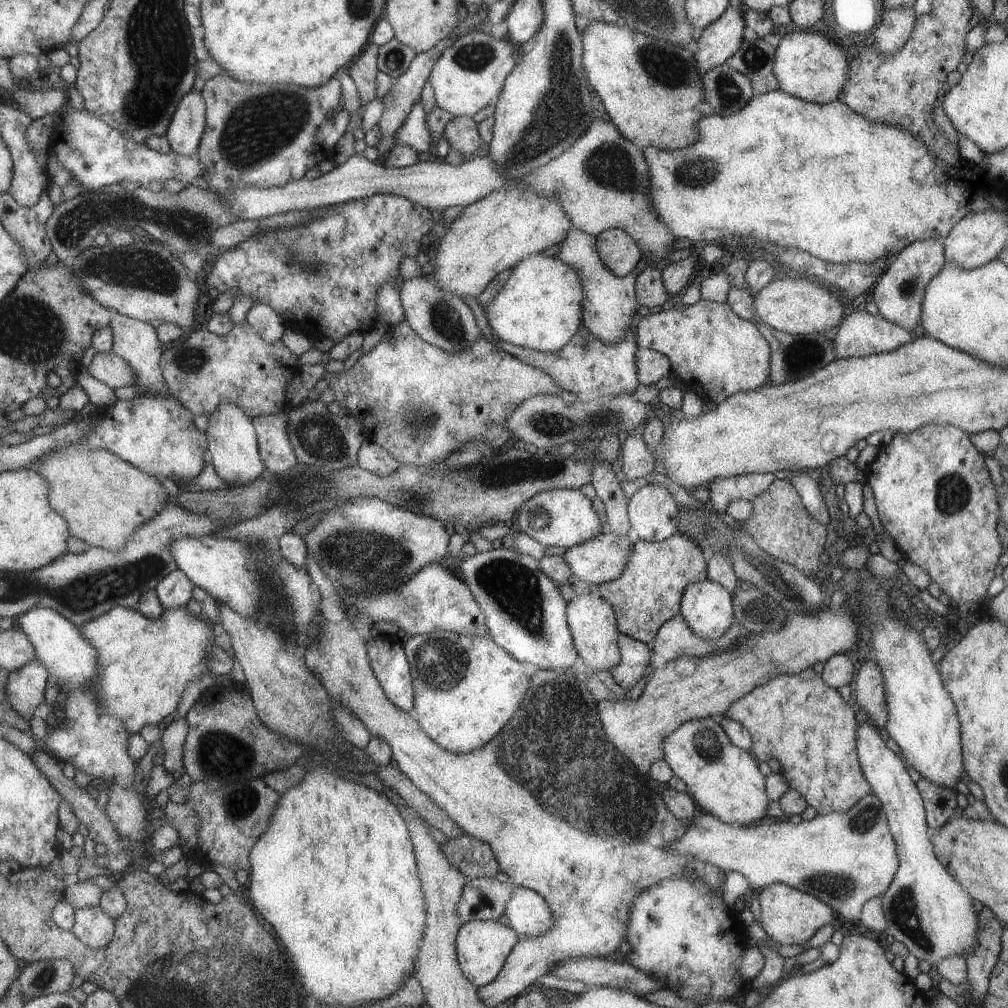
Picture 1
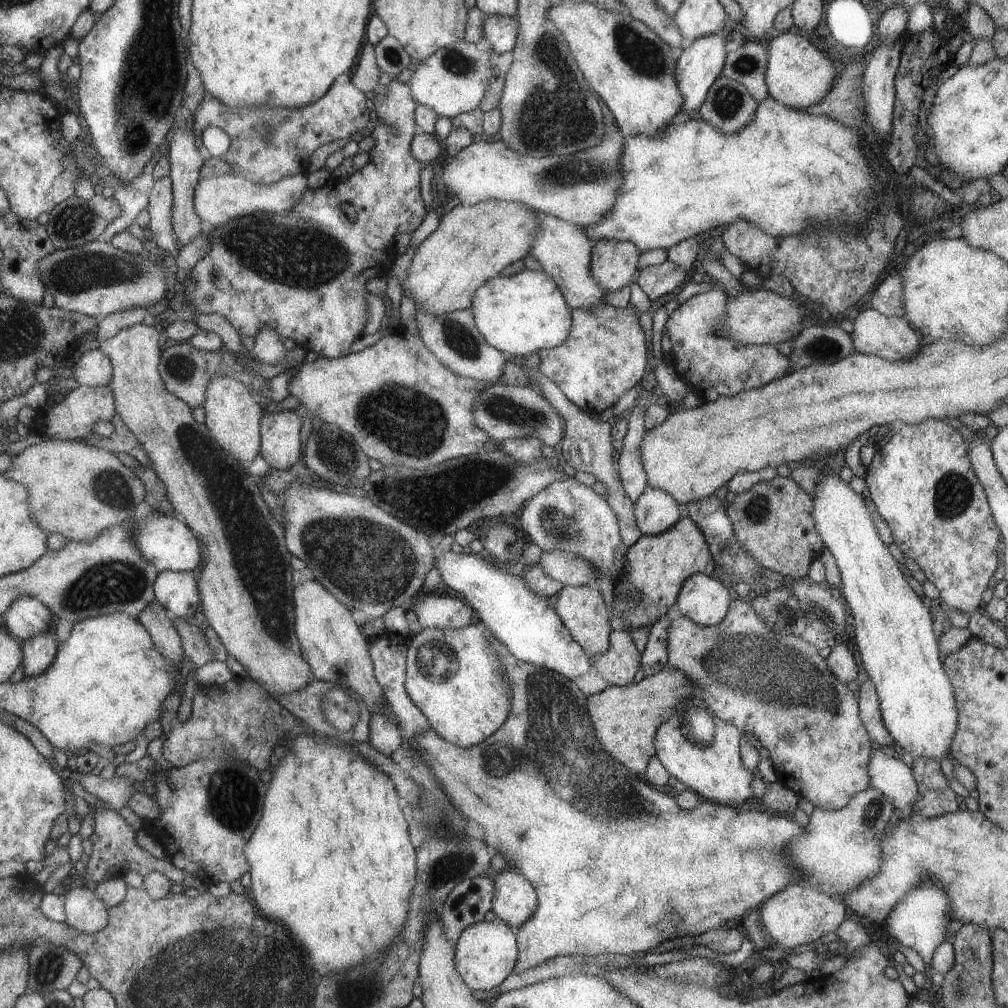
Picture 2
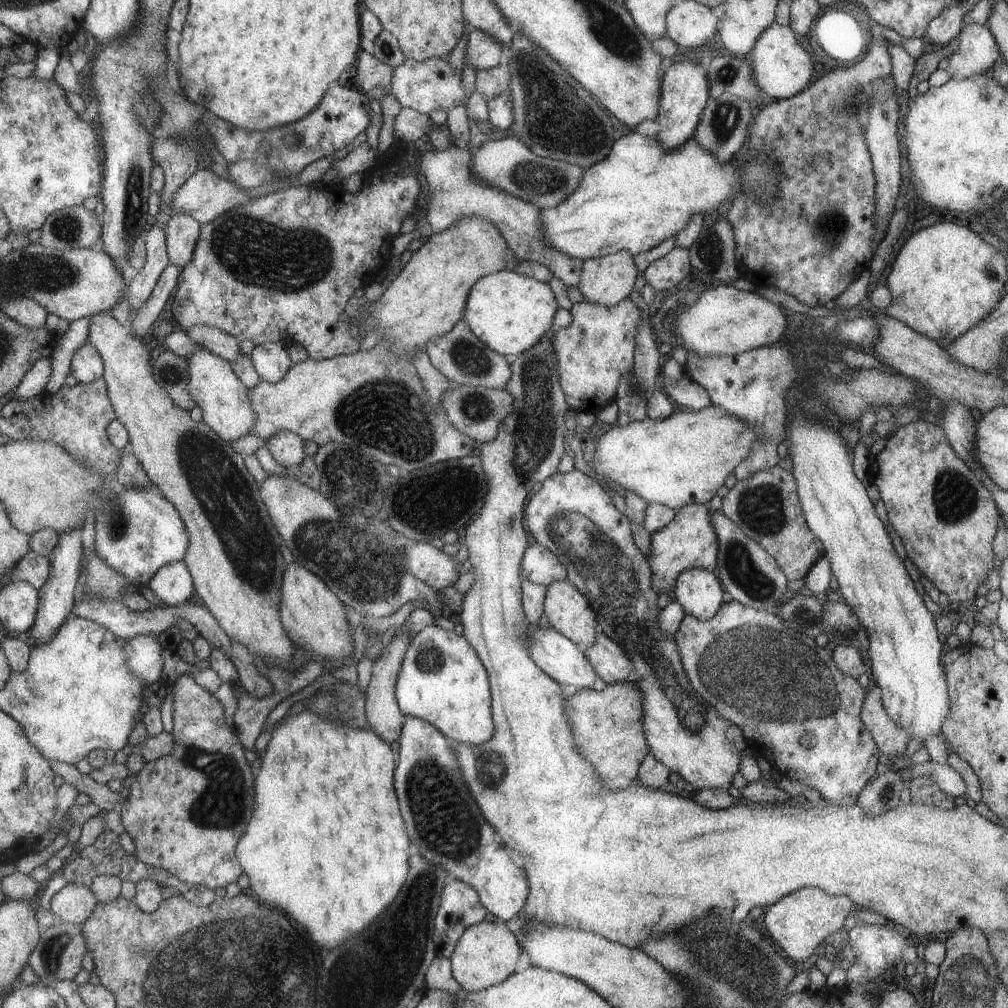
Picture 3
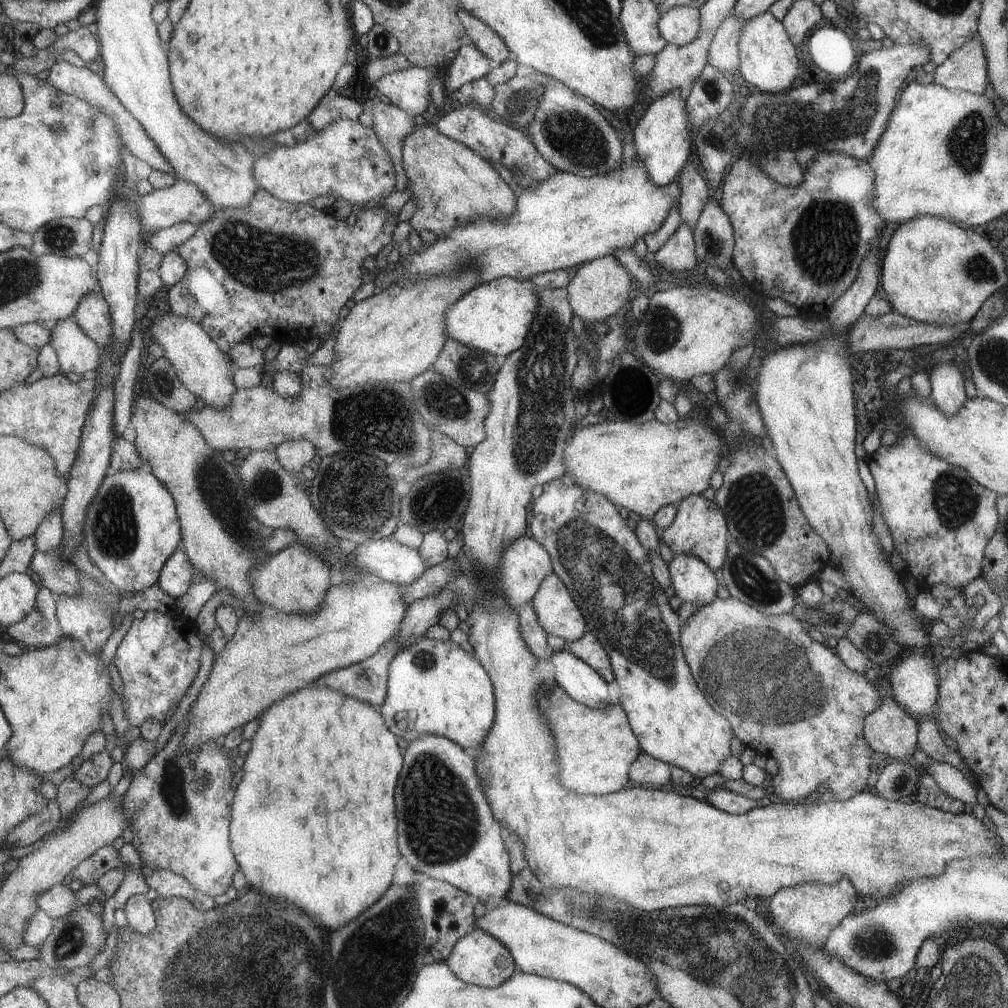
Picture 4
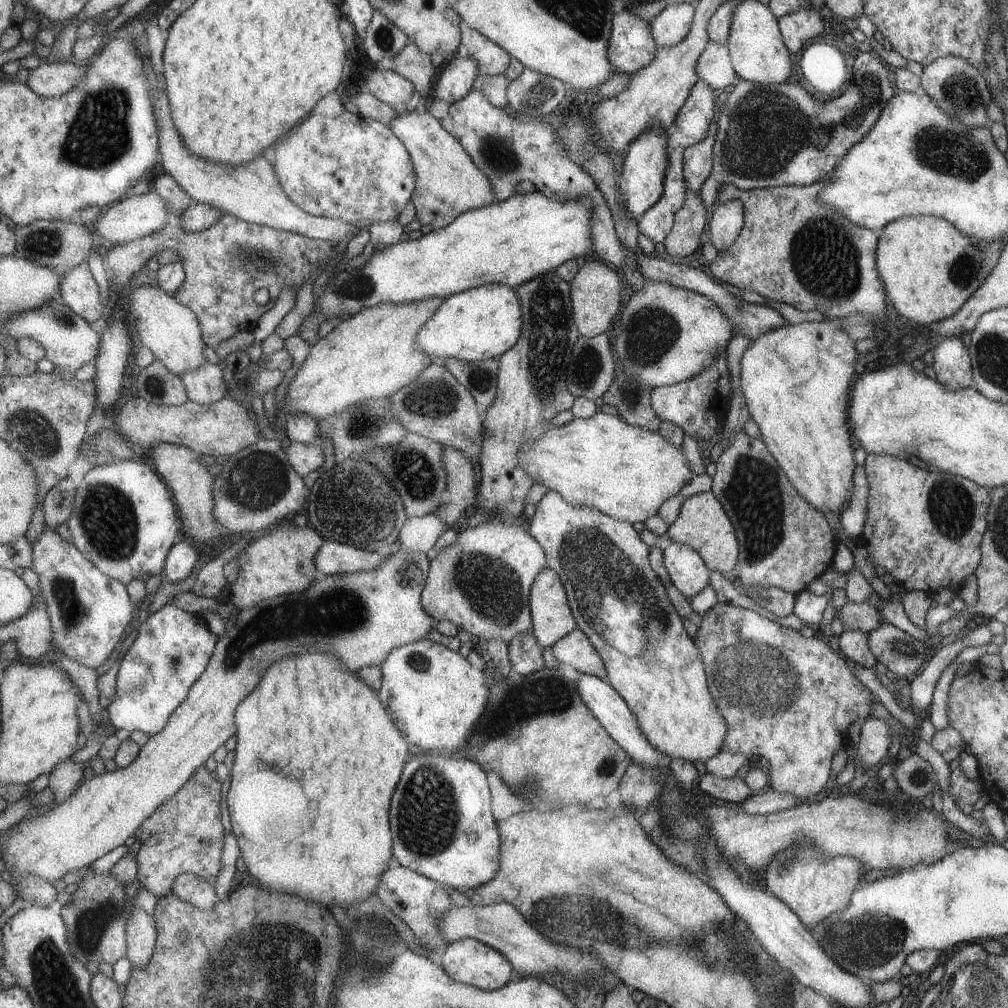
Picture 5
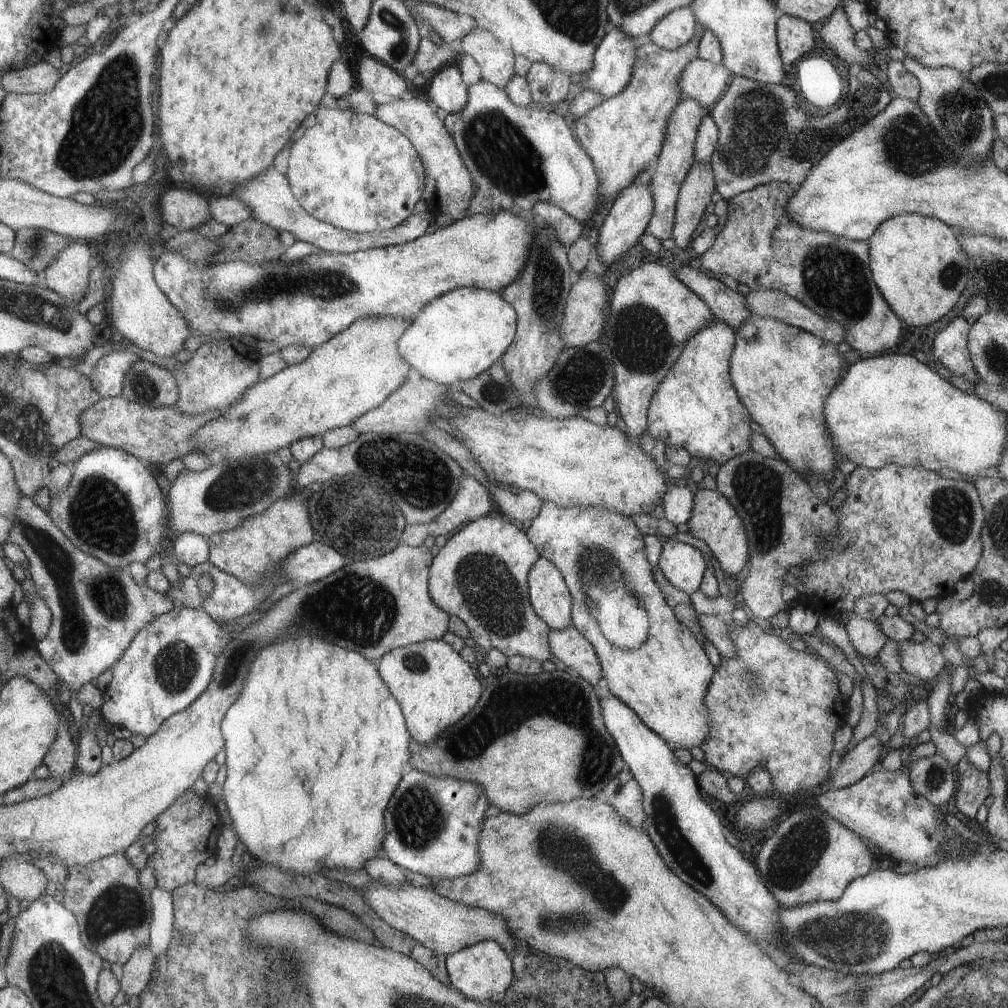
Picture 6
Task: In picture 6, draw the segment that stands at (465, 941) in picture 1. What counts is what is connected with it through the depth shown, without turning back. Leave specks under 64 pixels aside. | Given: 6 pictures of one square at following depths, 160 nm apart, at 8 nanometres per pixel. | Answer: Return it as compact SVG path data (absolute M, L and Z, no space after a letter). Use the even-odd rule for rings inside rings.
M484 940L463 947L444 957L449 986L479 1003L491 1002L505 993L513 980L513 963L506 951L492 940Z

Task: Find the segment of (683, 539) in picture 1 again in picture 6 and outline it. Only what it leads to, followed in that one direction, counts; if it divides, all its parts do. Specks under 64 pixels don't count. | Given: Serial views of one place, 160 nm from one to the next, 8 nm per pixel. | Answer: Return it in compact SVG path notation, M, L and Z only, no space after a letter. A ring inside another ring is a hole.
M699 488L694 494L694 505L686 522L689 534L703 540L717 560L725 576L745 570L749 558L749 543L742 519L719 491Z

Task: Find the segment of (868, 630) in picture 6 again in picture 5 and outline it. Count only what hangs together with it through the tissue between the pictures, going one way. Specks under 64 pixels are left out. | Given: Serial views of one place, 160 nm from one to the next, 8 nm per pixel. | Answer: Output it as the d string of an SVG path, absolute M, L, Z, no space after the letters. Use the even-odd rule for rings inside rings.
M848 630L834 639L833 646L855 667L873 668L877 659L874 654L871 654L867 640L867 633L860 630Z

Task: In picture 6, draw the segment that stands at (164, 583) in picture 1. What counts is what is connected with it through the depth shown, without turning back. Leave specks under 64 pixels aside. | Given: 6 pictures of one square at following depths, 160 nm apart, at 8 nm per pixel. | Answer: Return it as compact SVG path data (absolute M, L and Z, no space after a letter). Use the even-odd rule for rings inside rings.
M197 533L177 534L170 541L170 547L177 562L190 567L207 561L209 556L209 542Z

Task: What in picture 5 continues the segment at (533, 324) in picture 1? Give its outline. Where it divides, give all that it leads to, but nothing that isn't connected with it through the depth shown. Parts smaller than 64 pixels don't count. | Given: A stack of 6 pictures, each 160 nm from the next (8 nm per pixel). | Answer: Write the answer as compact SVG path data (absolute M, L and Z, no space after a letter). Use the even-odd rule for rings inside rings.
M502 284L473 287L445 298L438 306L434 316L419 330L419 334L416 335L416 343L424 353L432 358L433 362L439 362L439 364L444 364L444 360L450 358L458 358L467 362L495 359L509 350L519 338L521 315L520 302L513 288Z

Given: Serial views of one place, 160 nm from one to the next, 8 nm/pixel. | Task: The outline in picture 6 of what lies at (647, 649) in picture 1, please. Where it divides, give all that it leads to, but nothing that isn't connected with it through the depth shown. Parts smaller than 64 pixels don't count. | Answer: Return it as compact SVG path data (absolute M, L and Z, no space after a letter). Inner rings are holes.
M572 624L558 631L549 632L549 647L551 658L559 666L567 671L590 682L592 685L602 677L601 663L598 661L598 655L591 646L591 643L581 634Z

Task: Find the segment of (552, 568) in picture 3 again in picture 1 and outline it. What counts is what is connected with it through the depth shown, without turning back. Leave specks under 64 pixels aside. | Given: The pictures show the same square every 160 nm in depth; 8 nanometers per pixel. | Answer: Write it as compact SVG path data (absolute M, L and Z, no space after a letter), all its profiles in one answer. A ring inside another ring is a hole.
M607 530L567 548L561 558L571 568L571 574L596 588L619 577L626 566L633 541L630 535L613 536L613 532Z

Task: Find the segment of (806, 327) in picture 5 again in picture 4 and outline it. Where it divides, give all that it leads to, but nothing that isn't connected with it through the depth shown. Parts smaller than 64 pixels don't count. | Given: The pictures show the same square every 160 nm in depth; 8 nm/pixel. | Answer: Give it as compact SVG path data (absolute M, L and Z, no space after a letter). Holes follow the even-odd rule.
M877 235L866 252L866 257L863 257L861 268L853 284L828 310L826 319L830 322L830 330L824 338L800 345L787 345L781 347L778 352L767 355L753 380L757 386L754 397L766 428L767 446L789 479L802 513L806 515L806 521L826 542L831 551L831 563L834 563L835 569L841 572L845 582L849 584L850 590L845 595L855 601L861 609L873 615L877 621L881 621L900 649L897 660L889 664L888 684L891 698L909 716L926 720L930 718L935 696L938 696L935 668L931 662L931 652L927 650L931 646L929 634L913 614L903 584L899 582L895 570L889 565L889 558L886 559L883 555L877 538L871 534L873 512L867 500L865 486L857 474L857 460L853 449L855 448L855 440L853 440L855 410L851 398L851 372L847 364L849 353L846 352L846 328L863 314L867 302L879 292L876 255L879 250L877 247L879 238L880 236Z

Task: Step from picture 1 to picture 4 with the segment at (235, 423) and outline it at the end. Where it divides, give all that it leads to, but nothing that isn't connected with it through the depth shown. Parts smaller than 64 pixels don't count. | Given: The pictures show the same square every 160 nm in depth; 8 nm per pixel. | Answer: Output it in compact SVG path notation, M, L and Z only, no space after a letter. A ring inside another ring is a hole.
M152 308L145 321L153 323L151 334L158 345L161 345L164 357L174 366L183 386L207 406L215 407L217 410L227 407L237 390L233 381L233 366L229 364L226 354L223 354L223 350L215 344L206 330L190 318L178 317L171 312L157 312Z

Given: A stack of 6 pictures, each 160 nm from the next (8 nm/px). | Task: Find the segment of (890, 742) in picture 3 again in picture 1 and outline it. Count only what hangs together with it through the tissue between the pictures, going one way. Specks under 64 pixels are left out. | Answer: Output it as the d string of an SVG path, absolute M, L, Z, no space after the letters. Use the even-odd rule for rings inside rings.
M869 658L855 676L855 700L860 712L868 716L875 728L884 728L887 719L883 677L877 662Z

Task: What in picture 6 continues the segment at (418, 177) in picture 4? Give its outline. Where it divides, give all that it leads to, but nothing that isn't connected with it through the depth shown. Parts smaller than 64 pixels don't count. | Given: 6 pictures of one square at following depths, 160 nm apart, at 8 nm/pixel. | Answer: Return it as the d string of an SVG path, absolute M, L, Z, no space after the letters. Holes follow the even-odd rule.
M414 93L405 98L394 99L393 102L377 104L372 115L381 122L402 131L415 146L426 171L426 186L421 196L426 204L426 210L435 217L447 214L454 221L465 217L475 186L454 139L449 131L443 128L444 122L435 116L435 112L427 106L427 102L419 100L419 94Z

